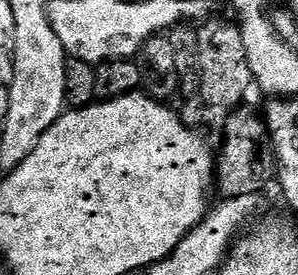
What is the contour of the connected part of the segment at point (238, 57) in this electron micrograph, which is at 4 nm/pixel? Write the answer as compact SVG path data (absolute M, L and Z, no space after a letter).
M211 18L198 29L199 66L197 81L199 92L207 104L222 110L234 110L244 103L247 91L253 88L249 60L245 58L245 42L238 23Z

